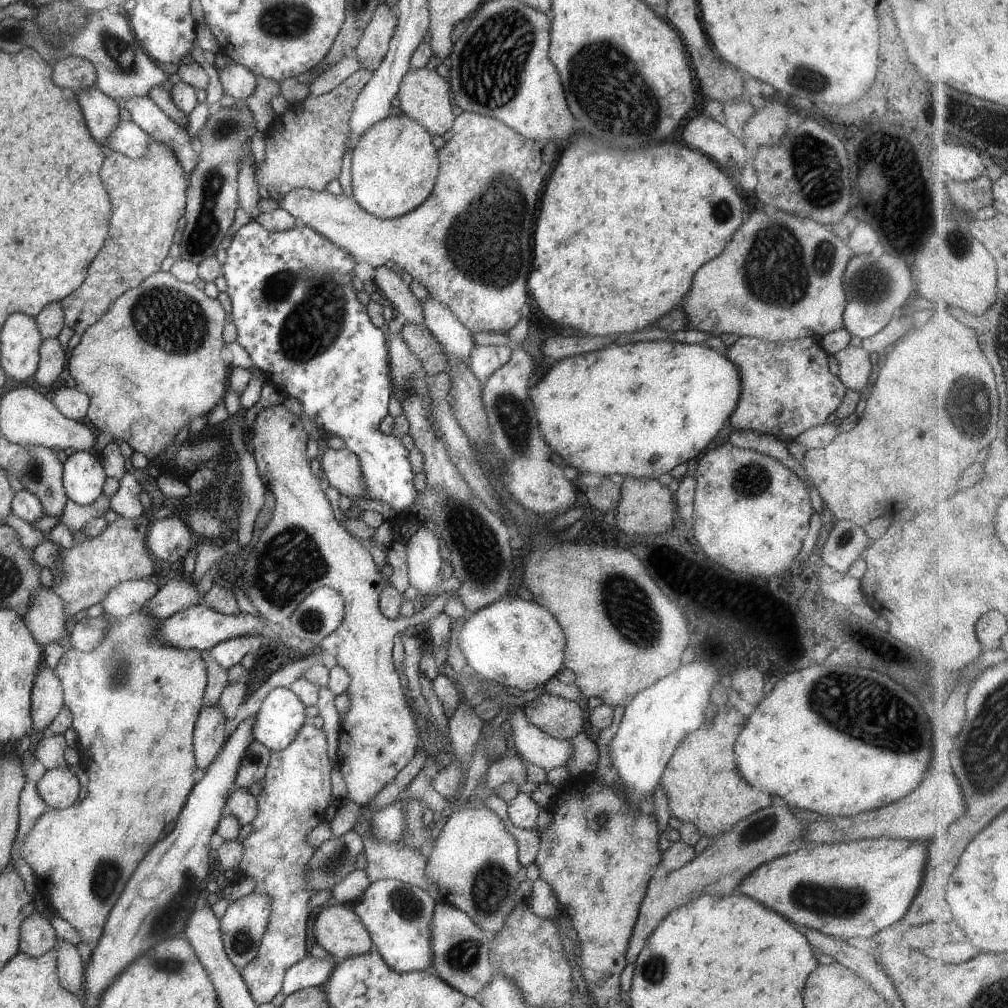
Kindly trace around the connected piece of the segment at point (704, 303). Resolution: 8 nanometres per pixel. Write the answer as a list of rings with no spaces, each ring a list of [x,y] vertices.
[[[775,211],[773,214],[751,212],[747,222],[734,230],[721,254],[695,270],[689,292],[678,307],[687,316],[686,330],[699,328],[708,336],[736,334],[769,342],[792,341],[803,337],[820,338],[843,328],[842,312],[847,304],[847,288],[842,276],[851,250],[845,240],[835,236],[828,227],[808,218]]]

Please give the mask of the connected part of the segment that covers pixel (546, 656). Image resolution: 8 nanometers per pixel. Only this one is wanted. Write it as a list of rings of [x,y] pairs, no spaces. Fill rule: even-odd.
[[[505,596],[477,609],[457,633],[457,646],[466,660],[466,670],[502,687],[533,690],[563,667],[565,638],[553,614],[533,600]]]

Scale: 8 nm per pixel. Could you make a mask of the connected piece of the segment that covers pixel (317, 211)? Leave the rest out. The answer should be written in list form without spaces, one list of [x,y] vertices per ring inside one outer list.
[[[461,112],[459,116],[454,117],[451,125],[451,138],[445,141],[443,146],[437,151],[439,158],[439,174],[435,177],[435,184],[429,193],[429,196],[423,200],[419,206],[416,206],[408,213],[402,214],[397,218],[382,219],[373,214],[365,212],[361,206],[357,206],[357,202],[346,195],[332,195],[326,190],[314,191],[307,188],[295,188],[287,194],[276,196],[279,208],[285,210],[296,218],[298,223],[301,223],[314,231],[317,231],[322,236],[325,236],[329,242],[333,242],[339,248],[343,248],[351,254],[355,263],[365,262],[375,268],[384,265],[385,262],[394,262],[397,268],[407,272],[409,276],[417,284],[424,286],[431,299],[440,302],[443,306],[449,308],[449,312],[469,330],[471,333],[479,332],[503,332],[506,333],[516,322],[521,318],[521,306],[527,302],[528,289],[526,286],[527,277],[531,270],[532,262],[532,242],[533,224],[535,224],[535,210],[537,210],[537,202],[540,202],[542,187],[545,183],[546,176],[541,172],[541,151],[542,141],[527,140],[527,138],[517,134],[513,128],[509,128],[503,122],[486,117],[480,114]]]

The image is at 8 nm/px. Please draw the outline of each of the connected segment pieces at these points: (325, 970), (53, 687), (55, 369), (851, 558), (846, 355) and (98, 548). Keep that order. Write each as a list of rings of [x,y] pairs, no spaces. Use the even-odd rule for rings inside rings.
[[[310,956],[303,957],[285,971],[281,992],[286,997],[296,990],[325,984],[329,978],[333,966],[338,963],[335,958],[328,956],[327,959]]]
[[[47,665],[37,671],[31,694],[32,731],[45,730],[63,706],[61,682]]]
[[[47,338],[41,341],[38,350],[39,362],[37,363],[37,370],[33,374],[33,380],[37,384],[49,386],[59,376],[67,360],[64,349],[57,338]]]
[[[839,519],[829,529],[828,538],[816,558],[845,575],[851,563],[863,556],[868,541],[862,526]]]
[[[847,345],[833,354],[838,364],[838,377],[846,389],[861,392],[871,373],[869,354],[860,346]]]
[[[120,515],[114,522],[107,523],[101,534],[89,536],[83,542],[74,541],[71,548],[61,547],[55,558],[59,564],[55,564],[57,570],[52,572],[52,582],[57,582],[53,592],[61,598],[63,614],[67,618],[73,619],[80,610],[100,602],[115,584],[129,579],[145,579],[153,574],[153,556],[145,546],[148,525],[145,515],[132,519]]]

